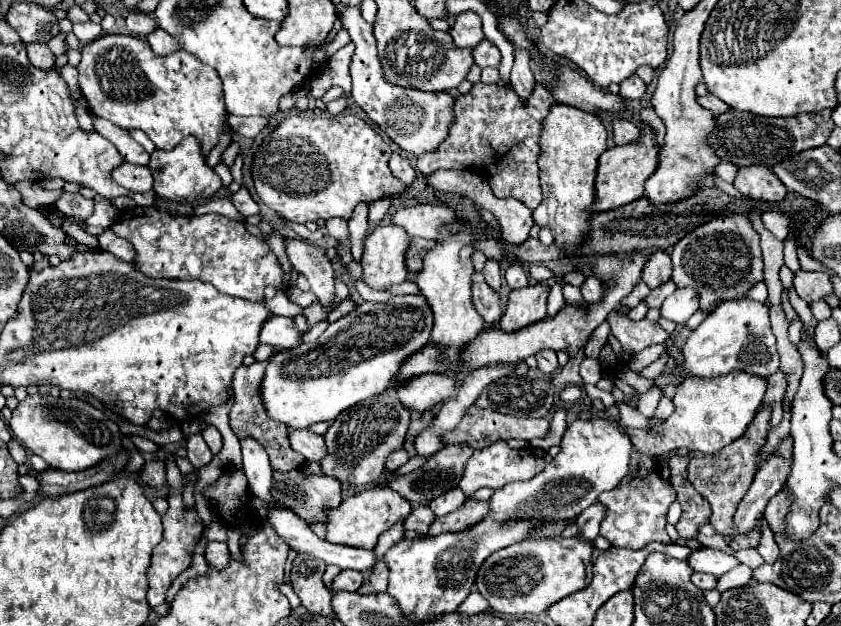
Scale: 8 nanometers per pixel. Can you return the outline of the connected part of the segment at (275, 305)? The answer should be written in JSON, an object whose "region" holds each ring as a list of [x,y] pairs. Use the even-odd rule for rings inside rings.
{"region":[[[280,290],[271,300],[265,301],[265,306],[272,313],[286,317],[295,317],[303,312],[299,305],[290,301],[287,295]]]}

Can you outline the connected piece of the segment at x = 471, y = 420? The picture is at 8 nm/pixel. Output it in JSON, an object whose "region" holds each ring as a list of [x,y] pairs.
{"region":[[[469,407],[467,415],[463,415],[459,427],[443,439],[443,445],[455,443],[471,443],[471,447],[481,449],[489,447],[499,439],[533,439],[543,437],[549,429],[549,419],[533,419],[533,417],[513,417],[503,415],[493,409]]]}

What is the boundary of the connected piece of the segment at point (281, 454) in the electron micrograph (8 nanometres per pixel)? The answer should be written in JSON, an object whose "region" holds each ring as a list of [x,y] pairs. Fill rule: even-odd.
{"region":[[[267,361],[263,363],[253,363],[249,367],[241,365],[237,371],[235,371],[235,377],[233,377],[233,393],[235,393],[235,405],[229,413],[229,425],[233,429],[233,433],[239,437],[239,441],[247,439],[247,435],[251,435],[251,439],[259,441],[263,445],[263,449],[267,451],[269,455],[269,461],[271,461],[271,467],[275,471],[281,471],[281,473],[287,473],[291,469],[301,469],[305,465],[305,459],[303,455],[295,453],[291,447],[289,447],[289,441],[287,441],[287,427],[283,423],[275,423],[271,421],[267,415],[265,415],[265,409],[261,405],[261,397],[259,397],[259,383],[263,379],[263,371],[267,367]]]}

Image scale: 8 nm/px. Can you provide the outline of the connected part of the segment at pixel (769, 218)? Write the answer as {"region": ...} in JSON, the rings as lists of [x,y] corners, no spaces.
{"region":[[[765,211],[763,223],[779,241],[787,237],[787,215],[779,215],[779,211]]]}

